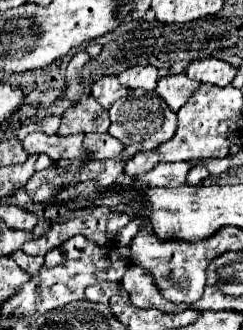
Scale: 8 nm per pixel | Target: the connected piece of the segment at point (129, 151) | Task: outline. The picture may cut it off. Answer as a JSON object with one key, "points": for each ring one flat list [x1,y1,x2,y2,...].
{"points":[[133,89,133,91,129,91,127,97,117,99,113,103,113,107,109,109,109,117,111,117,109,135,117,137,125,145,121,155,110,158,113,159,113,163,119,163,119,161,126,163,126,159,133,157,137,151,153,149,159,143,169,141,177,131,177,113,173,113,169,109,169,105,157,93,147,93,141,89]]}

